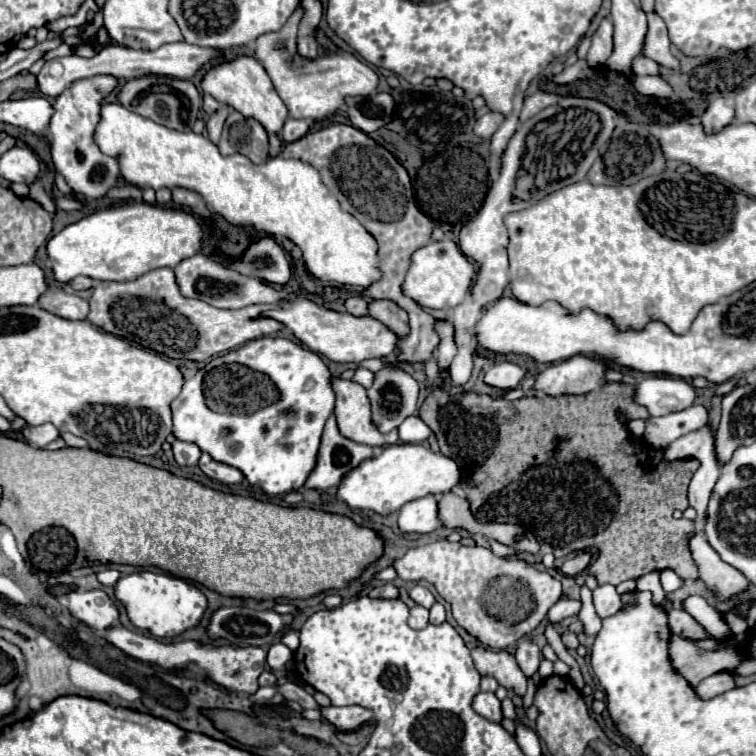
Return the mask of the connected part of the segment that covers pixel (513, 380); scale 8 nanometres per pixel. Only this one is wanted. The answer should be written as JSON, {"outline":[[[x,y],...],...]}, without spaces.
{"outline":[[[502,360],[502,362],[498,362],[498,364],[494,364],[486,370],[484,382],[488,386],[494,386],[494,388],[500,388],[500,390],[508,392],[508,390],[518,388],[518,384],[522,382],[524,376],[526,376],[526,372],[524,372],[522,366]]]}

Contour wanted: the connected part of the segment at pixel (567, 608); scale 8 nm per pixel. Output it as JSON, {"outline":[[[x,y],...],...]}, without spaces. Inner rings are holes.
{"outline":[[[558,600],[550,610],[548,610],[548,620],[550,622],[560,622],[568,616],[578,614],[580,610],[580,602],[578,600]]]}

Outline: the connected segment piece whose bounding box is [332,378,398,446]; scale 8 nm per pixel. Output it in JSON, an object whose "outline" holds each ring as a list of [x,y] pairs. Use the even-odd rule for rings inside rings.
{"outline":[[[332,378],[332,388],[336,392],[334,412],[338,418],[338,428],[346,438],[368,446],[398,444],[398,428],[384,434],[372,420],[370,398],[364,386],[352,380]]]}

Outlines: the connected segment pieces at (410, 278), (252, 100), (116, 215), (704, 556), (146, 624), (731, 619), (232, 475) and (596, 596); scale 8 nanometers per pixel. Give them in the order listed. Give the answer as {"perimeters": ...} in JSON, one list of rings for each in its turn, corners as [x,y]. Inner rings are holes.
{"perimeters":[[[[452,240],[430,242],[412,254],[412,264],[404,280],[404,294],[430,310],[452,310],[466,300],[476,276],[474,262]]],[[[238,56],[236,60],[222,62],[220,66],[214,66],[202,80],[202,90],[206,94],[212,94],[220,104],[228,104],[240,114],[258,120],[268,134],[282,132],[284,122],[288,120],[288,108],[278,96],[270,76],[266,74],[264,66],[252,58],[252,56]]],[[[136,202],[90,214],[66,226],[48,240],[48,256],[60,282],[70,282],[78,274],[96,280],[134,280],[154,268],[176,268],[182,260],[196,256],[204,238],[204,224],[196,214],[182,208]]],[[[702,534],[692,536],[690,548],[692,548],[692,558],[696,560],[698,570],[700,570],[700,578],[708,584],[708,588],[720,600],[730,600],[746,588],[748,584],[746,576],[740,570],[732,568],[730,564],[722,562],[720,556],[712,552],[712,548],[708,546]]],[[[148,570],[118,578],[114,586],[114,596],[126,608],[132,624],[140,630],[148,630],[156,638],[176,638],[188,628],[196,626],[202,620],[208,604],[206,596],[186,580]]],[[[722,612],[722,618],[724,618],[724,622],[730,626],[730,630],[732,630],[734,636],[736,636],[736,634],[744,634],[744,624],[746,624],[744,618],[740,618],[740,616],[732,614],[732,612]]],[[[202,454],[200,460],[198,460],[198,466],[200,470],[212,478],[212,480],[218,480],[222,484],[240,484],[244,480],[244,474],[238,470],[238,468],[232,468],[228,464],[222,464],[222,462],[216,462],[212,460],[208,454]]],[[[610,584],[597,586],[597,588],[593,590],[593,602],[596,612],[601,619],[610,618],[610,616],[614,616],[616,612],[620,612],[620,610],[618,610],[620,606],[624,608],[624,602],[622,602],[620,594],[618,594],[616,588],[610,586]]]]}

